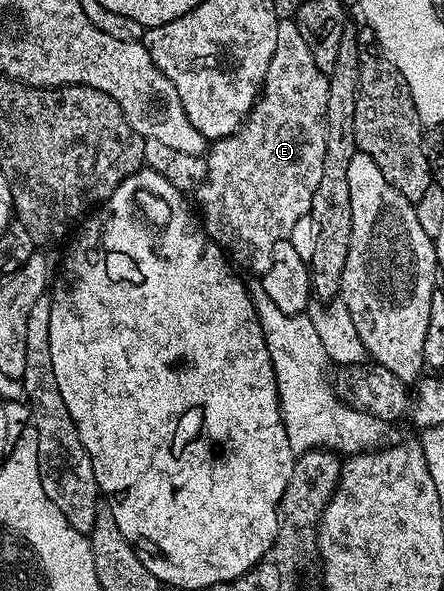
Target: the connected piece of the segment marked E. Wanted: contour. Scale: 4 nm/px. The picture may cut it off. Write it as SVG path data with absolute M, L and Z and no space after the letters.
M278 19L275 54L271 54L271 66L267 66L261 95L236 132L208 145L206 176L195 189L195 196L201 203L199 216L206 234L227 253L238 269L246 268L256 274L271 270L277 243L289 239L295 222L308 216L315 198L315 186L319 186L319 178L323 178L323 158L327 150L328 93L329 77L326 72L319 70L319 66L315 66L315 58L311 50L307 50L303 34L299 34L296 19Z

